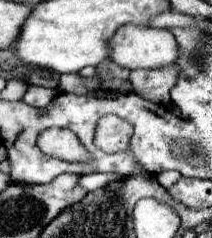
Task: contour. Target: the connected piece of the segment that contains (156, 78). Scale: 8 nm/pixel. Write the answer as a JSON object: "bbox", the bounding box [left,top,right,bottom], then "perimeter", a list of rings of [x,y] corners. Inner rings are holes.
{"bbox":[129,65,179,105],"perimeter":[[[169,65],[169,75],[164,72],[163,80],[163,69],[137,69],[131,71],[129,81],[133,83],[133,91],[137,95],[158,105],[169,105],[170,91],[177,83],[179,71],[179,65]],[[165,81],[167,81],[166,84]]]}

